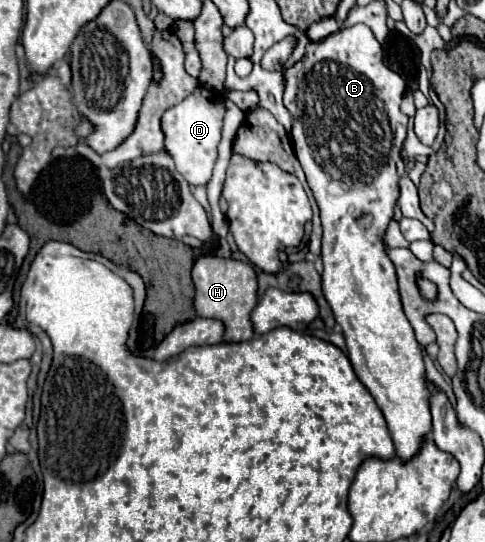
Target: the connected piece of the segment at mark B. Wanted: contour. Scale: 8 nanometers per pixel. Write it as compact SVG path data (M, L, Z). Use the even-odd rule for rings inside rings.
M352 25L350 29L338 29L330 33L322 41L310 41L306 45L306 55L292 67L284 69L282 75L286 83L284 105L292 115L290 135L294 151L320 207L324 231L322 291L334 311L336 323L344 331L354 373L382 409L398 457L402 461L408 461L420 449L422 439L428 435L432 427L432 415L428 407L430 391L424 373L422 351L414 339L412 325L402 311L396 271L384 243L384 233L394 217L394 207L400 197L400 177L396 171L396 161L400 159L408 129L408 117L400 111L406 83L398 73L384 65L382 47L366 25ZM366 211L374 215L374 221L370 227L360 227L356 223L356 217Z

